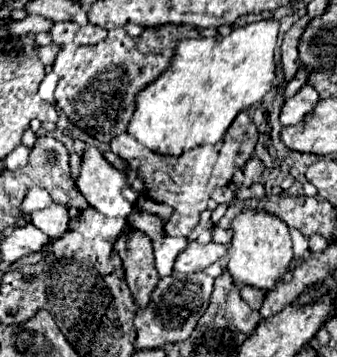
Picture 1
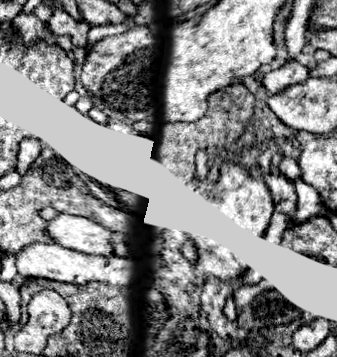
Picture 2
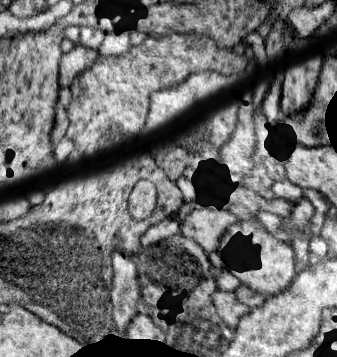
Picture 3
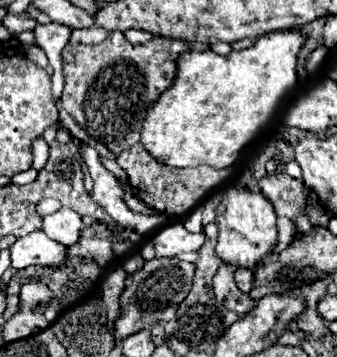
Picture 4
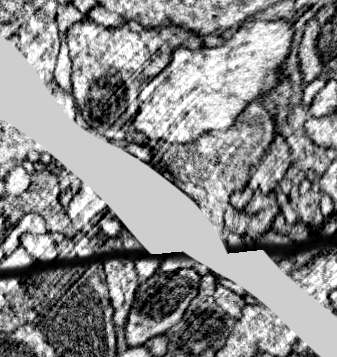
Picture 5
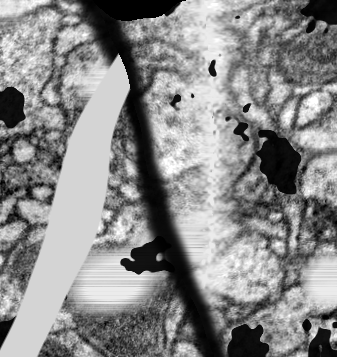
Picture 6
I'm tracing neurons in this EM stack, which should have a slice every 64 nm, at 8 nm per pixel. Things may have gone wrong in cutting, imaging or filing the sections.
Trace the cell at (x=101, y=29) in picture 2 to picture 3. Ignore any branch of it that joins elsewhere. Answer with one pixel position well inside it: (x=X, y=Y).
(x=117, y=43)

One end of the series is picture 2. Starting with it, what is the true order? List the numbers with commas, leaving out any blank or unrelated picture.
2, 4, 1, 5, 6, 3

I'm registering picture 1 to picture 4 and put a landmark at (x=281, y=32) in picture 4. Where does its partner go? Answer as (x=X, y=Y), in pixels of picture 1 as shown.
(x=269, y=14)

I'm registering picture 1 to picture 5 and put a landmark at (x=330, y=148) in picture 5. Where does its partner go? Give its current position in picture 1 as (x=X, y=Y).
(x=308, y=154)

